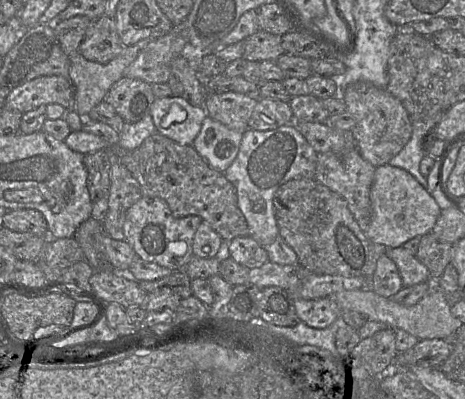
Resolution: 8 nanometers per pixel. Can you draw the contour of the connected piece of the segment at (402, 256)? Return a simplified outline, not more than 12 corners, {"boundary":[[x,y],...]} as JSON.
{"boundary":[[386,248],[404,287],[430,280],[427,267],[405,248]]}

